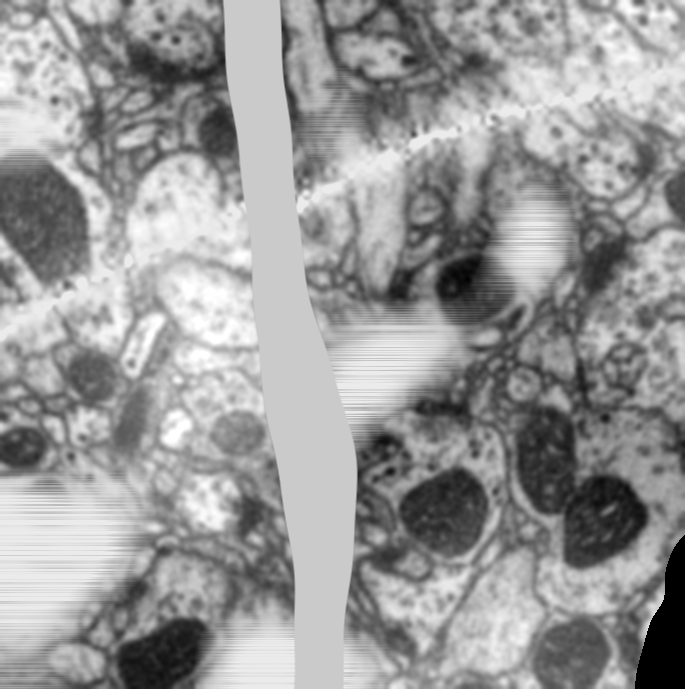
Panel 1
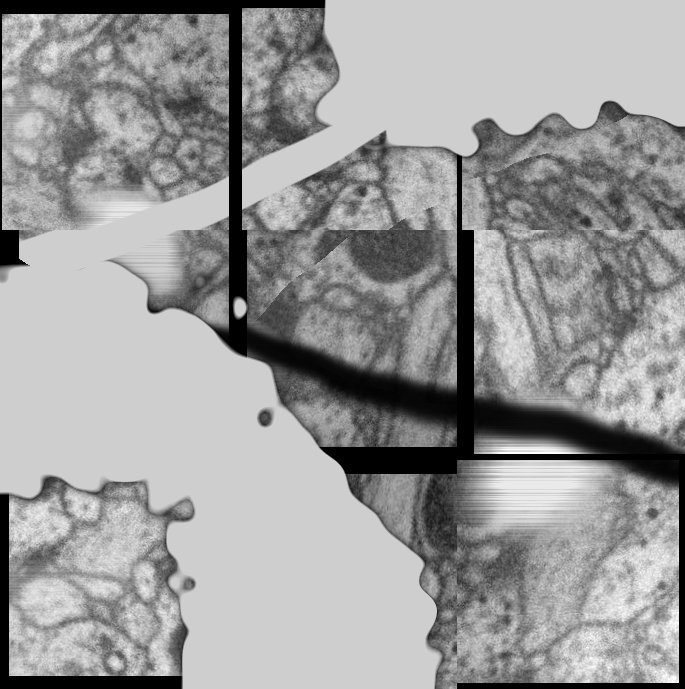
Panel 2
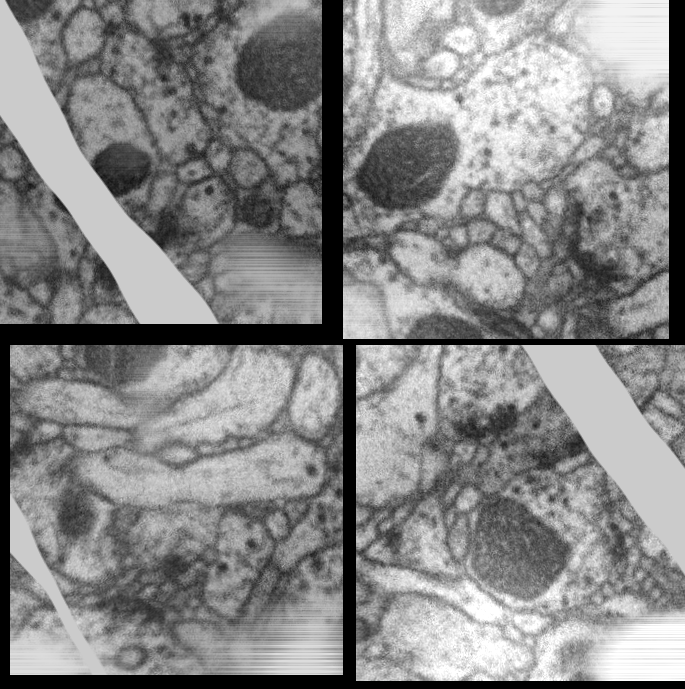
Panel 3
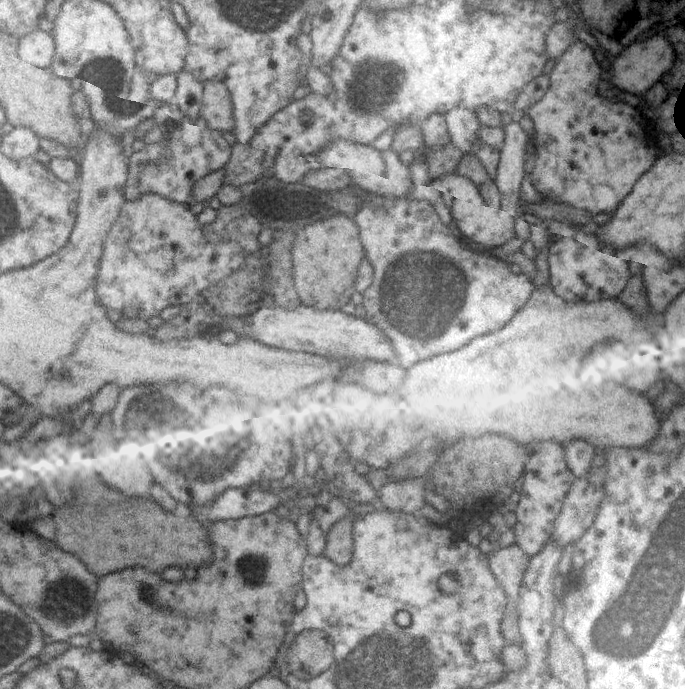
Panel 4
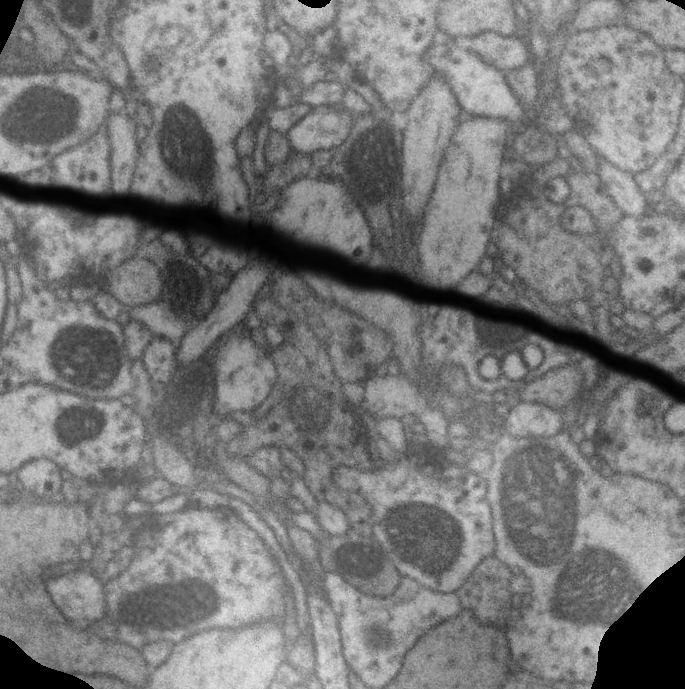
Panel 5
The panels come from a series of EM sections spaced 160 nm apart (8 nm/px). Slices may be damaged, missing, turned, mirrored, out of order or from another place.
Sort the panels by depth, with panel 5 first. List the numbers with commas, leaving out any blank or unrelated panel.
5, 1, 3, 4, 2

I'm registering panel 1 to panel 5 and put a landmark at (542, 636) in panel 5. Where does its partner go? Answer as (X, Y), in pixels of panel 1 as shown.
(566, 574)

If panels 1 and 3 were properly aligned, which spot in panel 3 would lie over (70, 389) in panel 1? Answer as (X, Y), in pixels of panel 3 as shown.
(246, 183)

